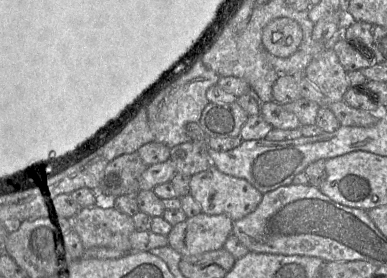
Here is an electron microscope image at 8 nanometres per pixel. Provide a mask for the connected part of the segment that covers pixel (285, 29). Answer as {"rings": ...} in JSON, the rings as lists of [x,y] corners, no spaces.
{"rings":[[[280,17],[270,21],[263,29],[264,49],[279,58],[294,55],[303,42],[303,30],[293,19]]]}

